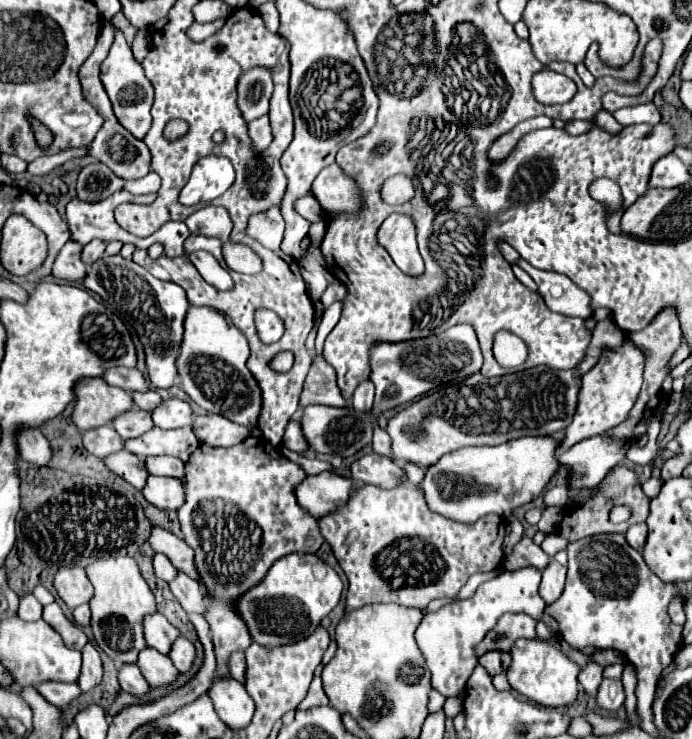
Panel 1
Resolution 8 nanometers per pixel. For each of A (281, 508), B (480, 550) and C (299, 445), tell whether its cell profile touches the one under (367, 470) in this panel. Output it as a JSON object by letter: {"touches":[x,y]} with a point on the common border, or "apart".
{"A":"apart","B":{"touches":[380,486]},"C":"apart"}

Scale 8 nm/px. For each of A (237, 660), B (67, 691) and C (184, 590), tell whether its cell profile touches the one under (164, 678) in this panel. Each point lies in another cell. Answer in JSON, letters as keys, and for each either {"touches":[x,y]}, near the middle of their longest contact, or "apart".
{"A":"apart","B":"apart","C":"apart"}

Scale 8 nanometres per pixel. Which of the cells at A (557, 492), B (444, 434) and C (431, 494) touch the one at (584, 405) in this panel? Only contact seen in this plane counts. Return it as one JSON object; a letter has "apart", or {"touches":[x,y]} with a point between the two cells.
{"A":"apart","B":{"touches":[579,392]},"C":{"touches":[557,446]}}

